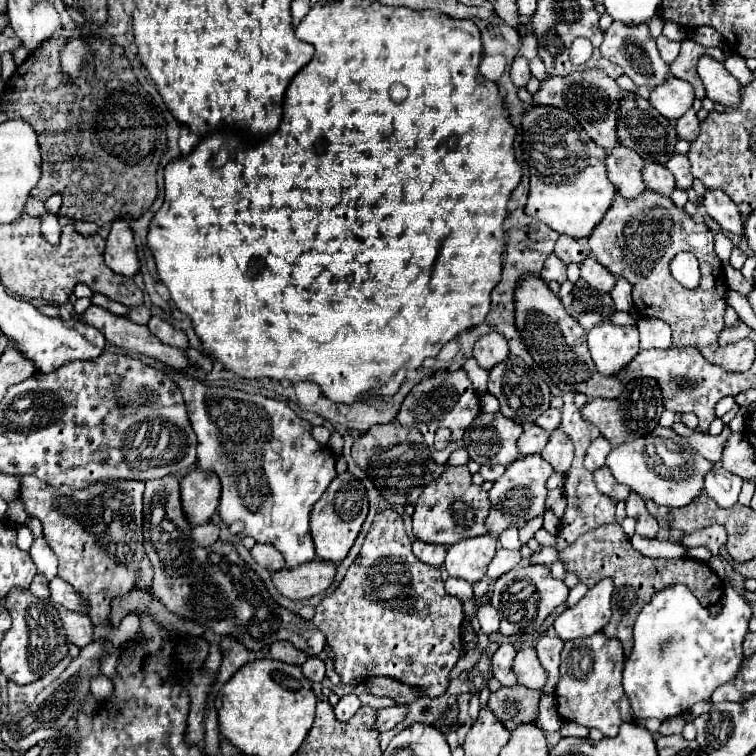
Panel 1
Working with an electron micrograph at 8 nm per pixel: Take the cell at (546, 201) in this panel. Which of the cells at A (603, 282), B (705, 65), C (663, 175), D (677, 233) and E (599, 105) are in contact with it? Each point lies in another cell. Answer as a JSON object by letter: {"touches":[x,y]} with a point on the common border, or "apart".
{"A":"apart","B":"apart","C":"apart","D":{"touches":[604,215]},"E":{"touches":[578,123]}}

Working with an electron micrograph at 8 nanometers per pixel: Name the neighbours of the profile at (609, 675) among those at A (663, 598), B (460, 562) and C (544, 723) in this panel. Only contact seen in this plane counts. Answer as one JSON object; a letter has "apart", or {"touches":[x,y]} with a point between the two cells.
{"A":{"touches":[625,691]},"B":"apart","C":{"touches":[556,709]}}

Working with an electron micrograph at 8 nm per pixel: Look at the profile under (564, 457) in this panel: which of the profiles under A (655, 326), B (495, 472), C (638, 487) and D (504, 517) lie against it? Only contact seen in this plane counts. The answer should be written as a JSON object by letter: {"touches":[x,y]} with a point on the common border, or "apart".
{"A":"apart","B":"apart","C":"apart","D":{"touches":[547,461]}}

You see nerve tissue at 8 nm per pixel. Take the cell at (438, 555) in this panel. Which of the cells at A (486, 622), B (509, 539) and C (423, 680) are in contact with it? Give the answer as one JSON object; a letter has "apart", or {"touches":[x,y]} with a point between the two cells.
{"A":"apart","B":"apart","C":{"touches":[420,559]}}

